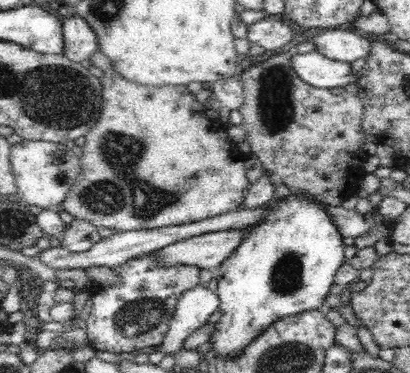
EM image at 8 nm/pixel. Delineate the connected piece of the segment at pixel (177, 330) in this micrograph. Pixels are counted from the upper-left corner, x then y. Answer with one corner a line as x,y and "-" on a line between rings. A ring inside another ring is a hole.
201,285
185,289
176,302
169,329
157,350
168,356
186,350
186,338
194,334
198,328
202,328
208,322
208,318
218,310
218,306
220,299
217,291
210,291

